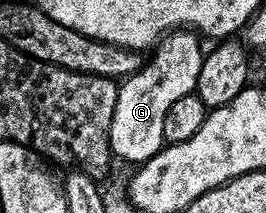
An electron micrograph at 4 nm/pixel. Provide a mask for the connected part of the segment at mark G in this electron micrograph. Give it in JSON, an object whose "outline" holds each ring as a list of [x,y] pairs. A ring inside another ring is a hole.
{"outline":[[[191,29],[164,35],[150,52],[151,59],[149,55],[149,61],[144,62],[142,69],[119,83],[117,109],[113,109],[113,125],[109,125],[109,145],[116,160],[142,165],[163,150],[165,113],[169,113],[169,105],[173,105],[173,101],[194,92],[197,77],[201,74],[205,47],[199,44],[198,38],[200,36]]]}

